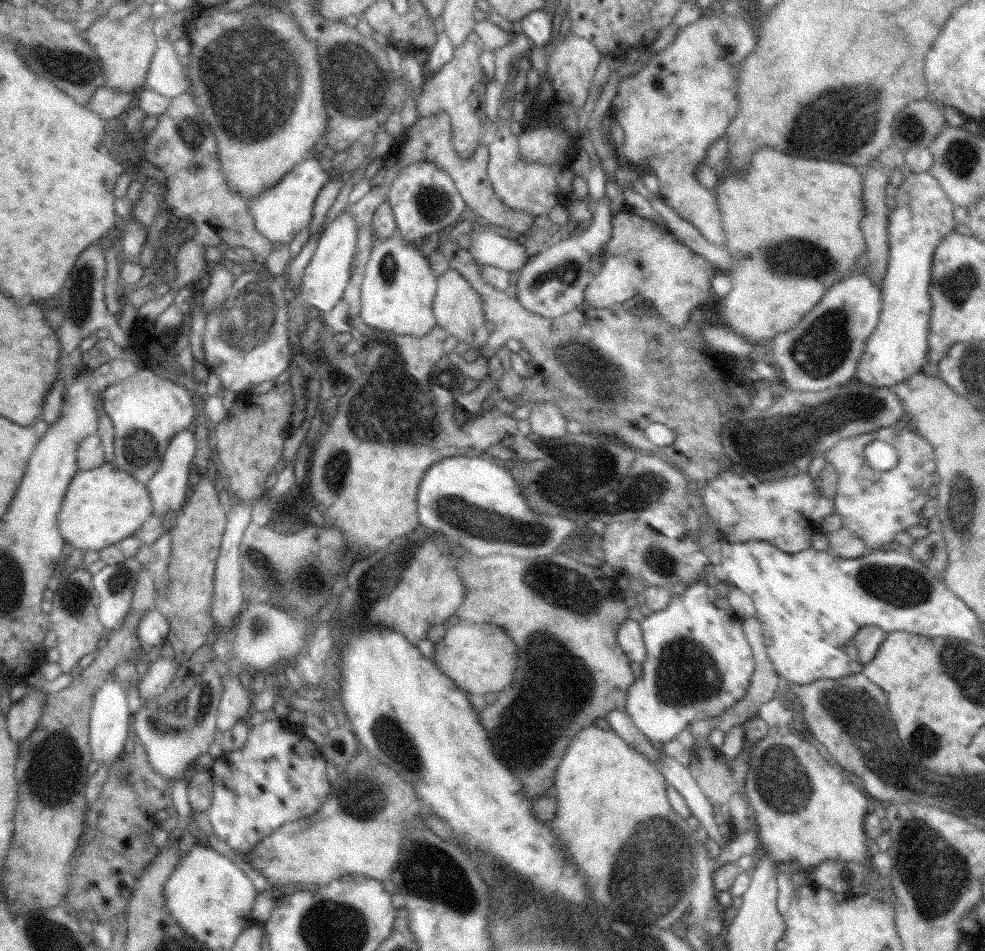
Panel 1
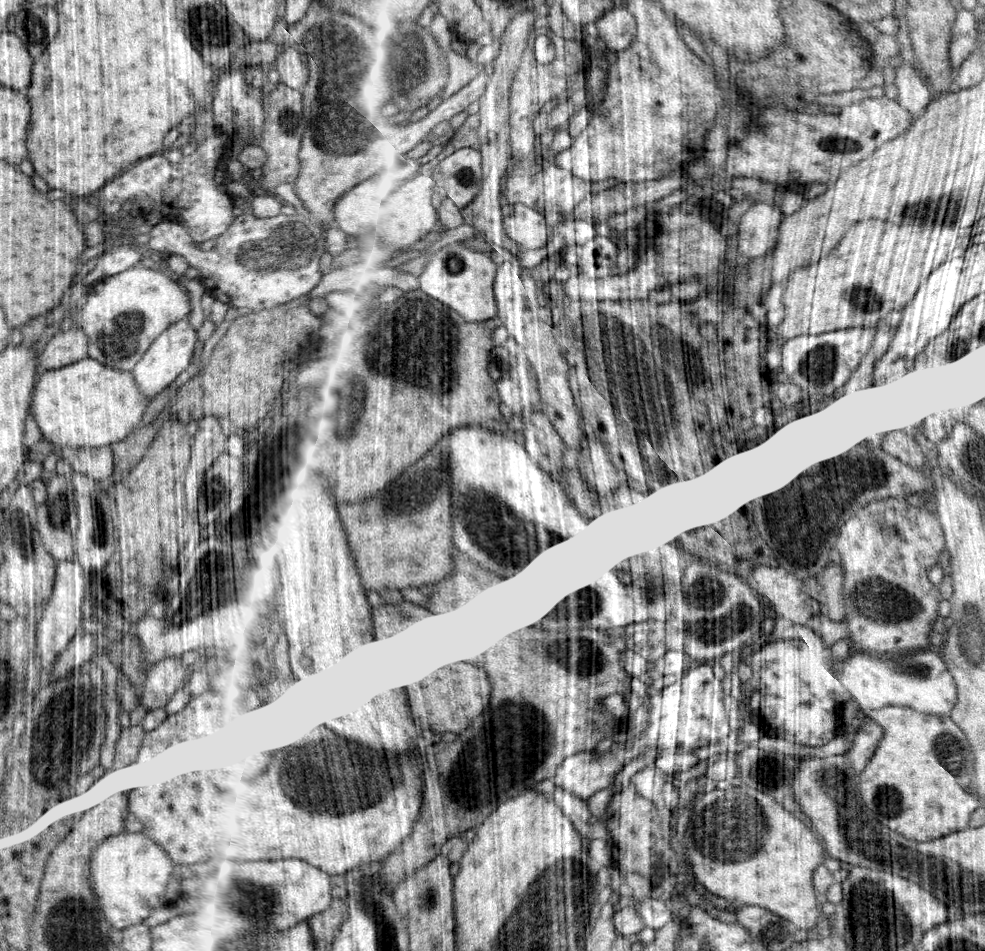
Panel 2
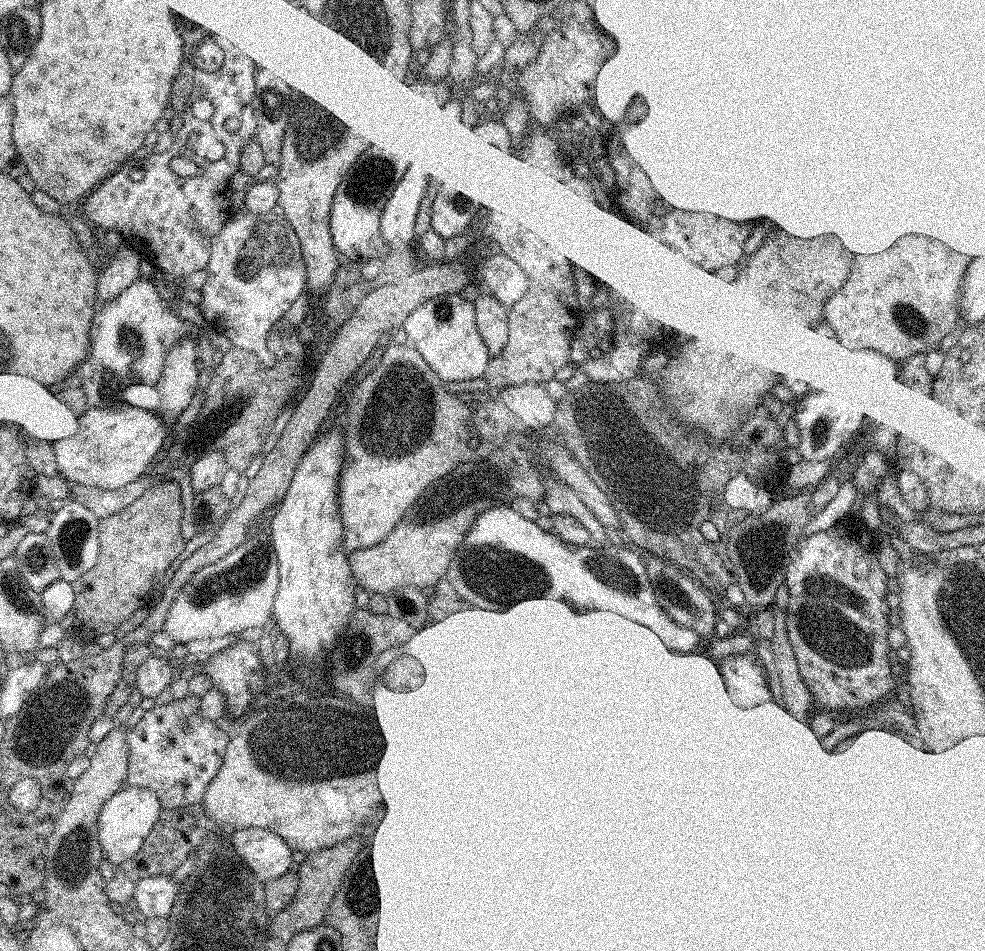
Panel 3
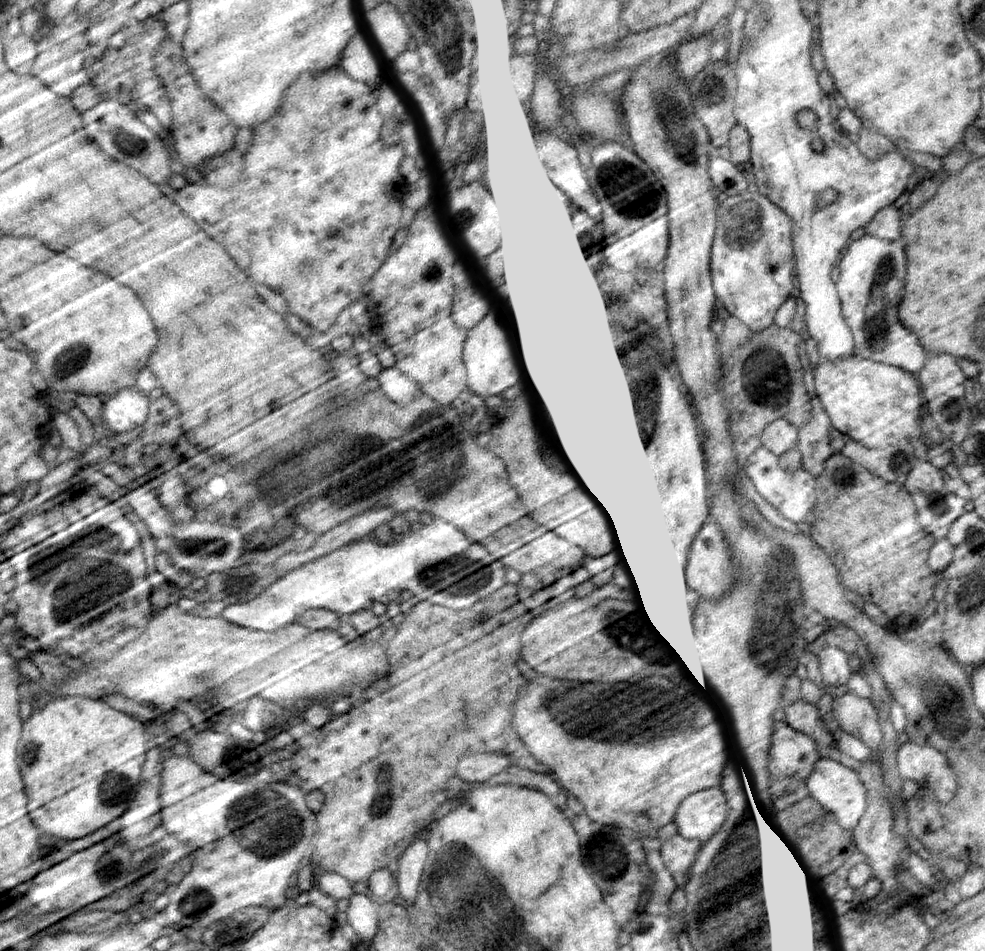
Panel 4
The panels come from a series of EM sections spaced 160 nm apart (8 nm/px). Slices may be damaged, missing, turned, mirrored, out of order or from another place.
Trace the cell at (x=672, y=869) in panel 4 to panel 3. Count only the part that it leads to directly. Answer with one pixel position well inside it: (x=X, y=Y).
(x=280, y=894)

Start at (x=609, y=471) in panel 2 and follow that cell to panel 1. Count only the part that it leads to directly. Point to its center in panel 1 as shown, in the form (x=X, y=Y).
(x=547, y=420)

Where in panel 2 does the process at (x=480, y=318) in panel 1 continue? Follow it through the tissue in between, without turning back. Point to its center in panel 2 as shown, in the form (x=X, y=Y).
(x=520, y=296)

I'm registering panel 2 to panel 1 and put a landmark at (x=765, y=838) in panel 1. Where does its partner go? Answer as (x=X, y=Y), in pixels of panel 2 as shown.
(x=692, y=879)

